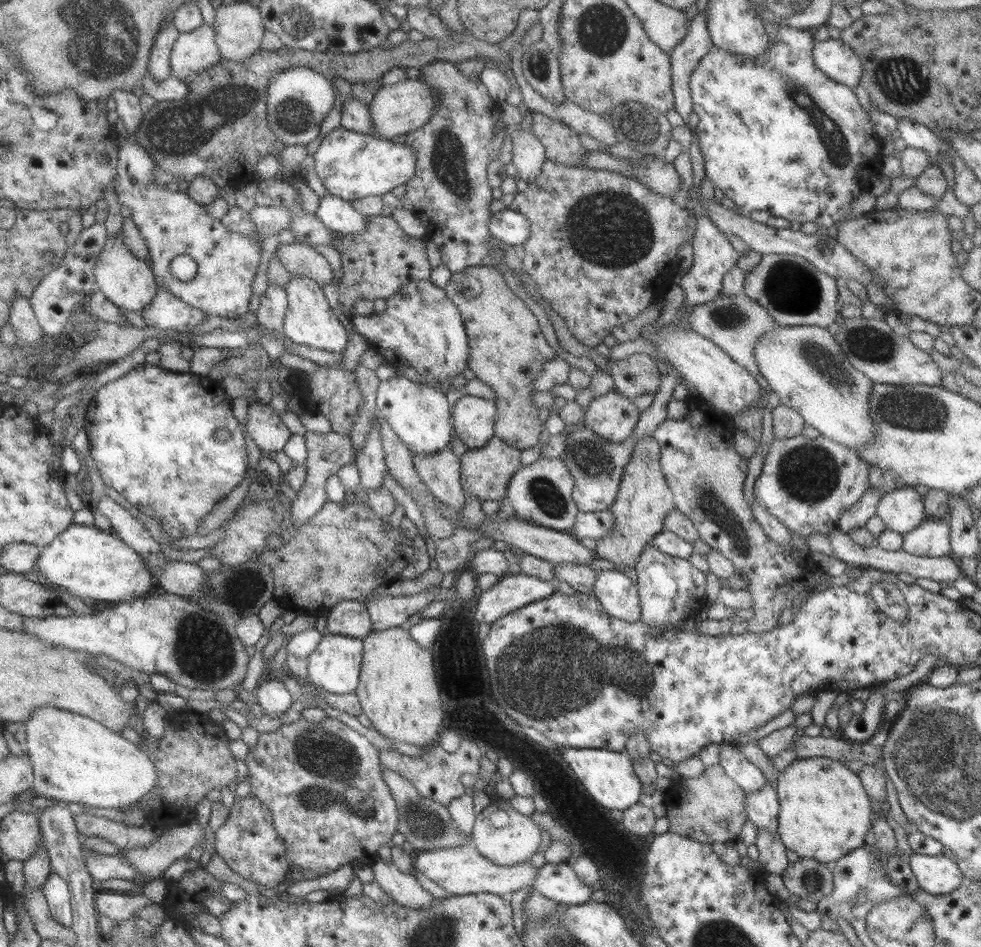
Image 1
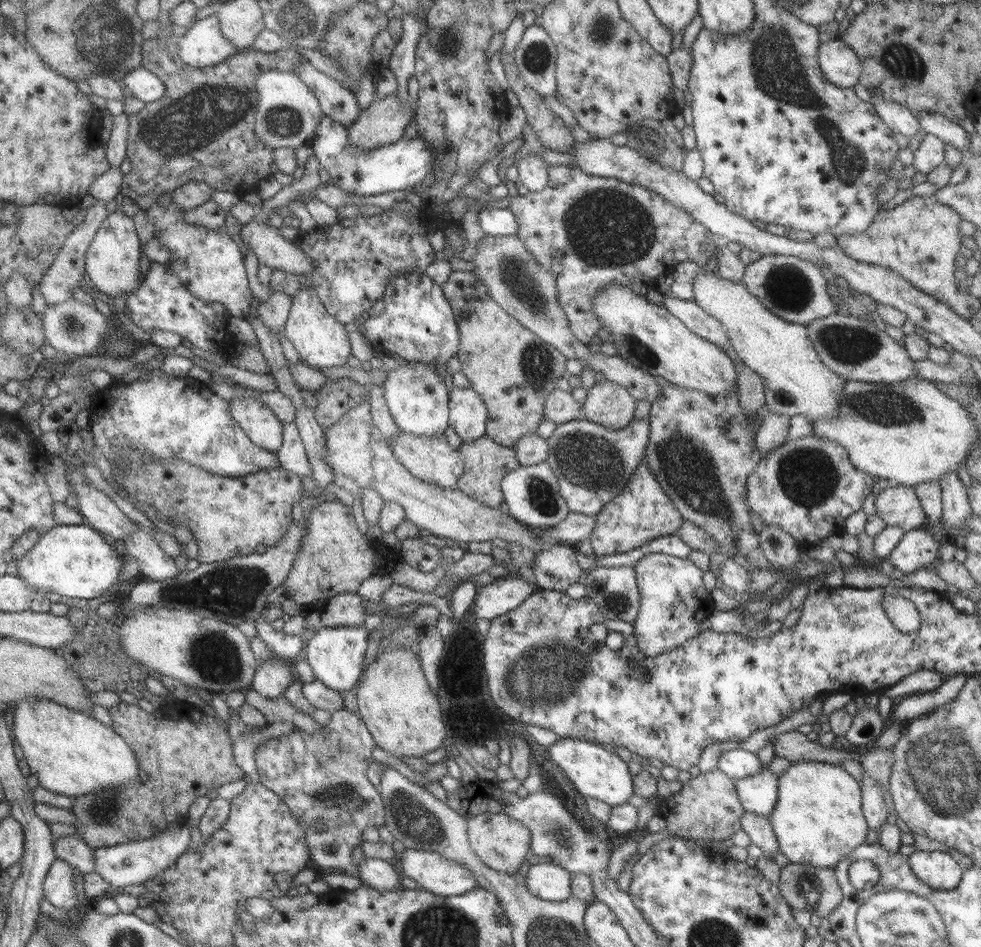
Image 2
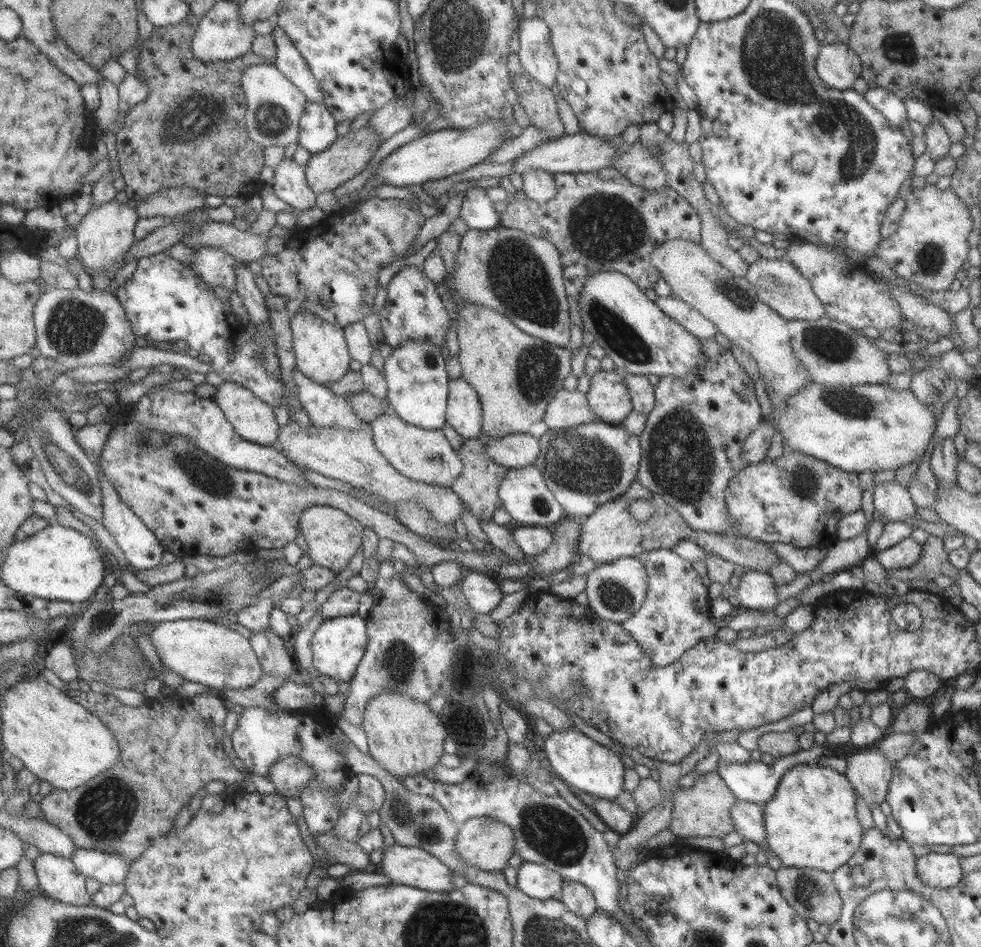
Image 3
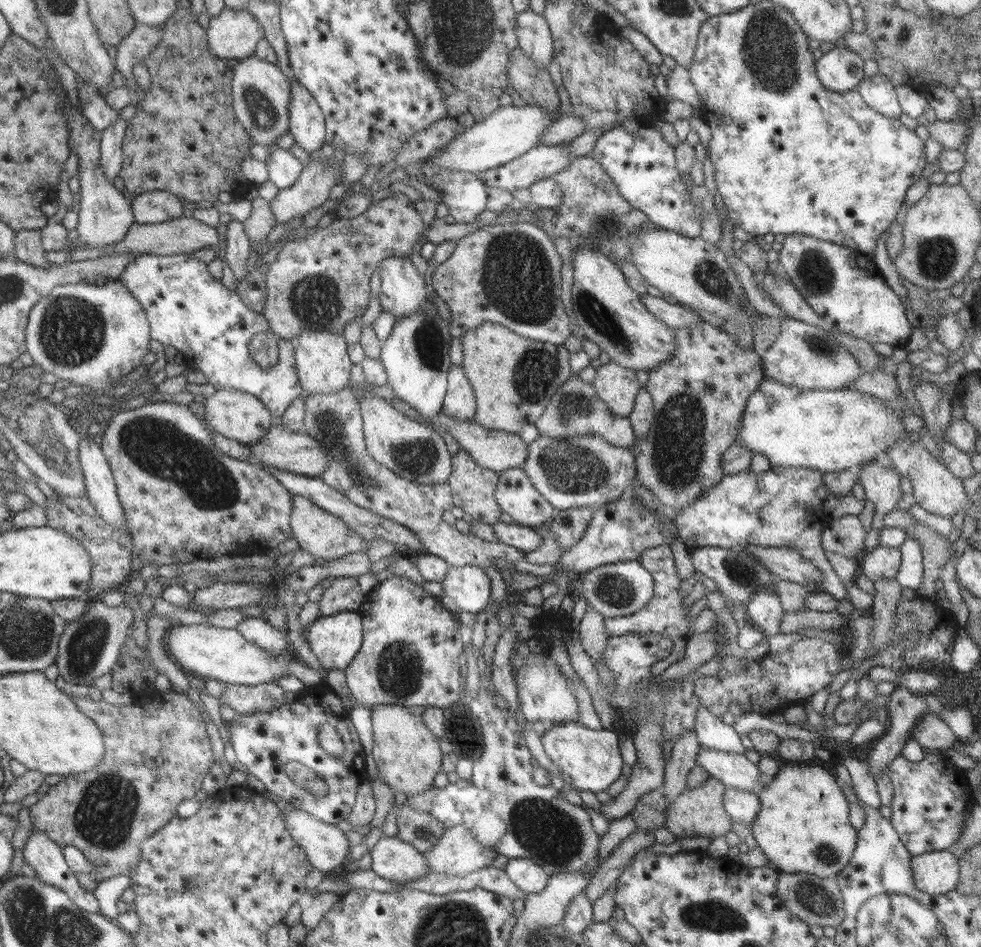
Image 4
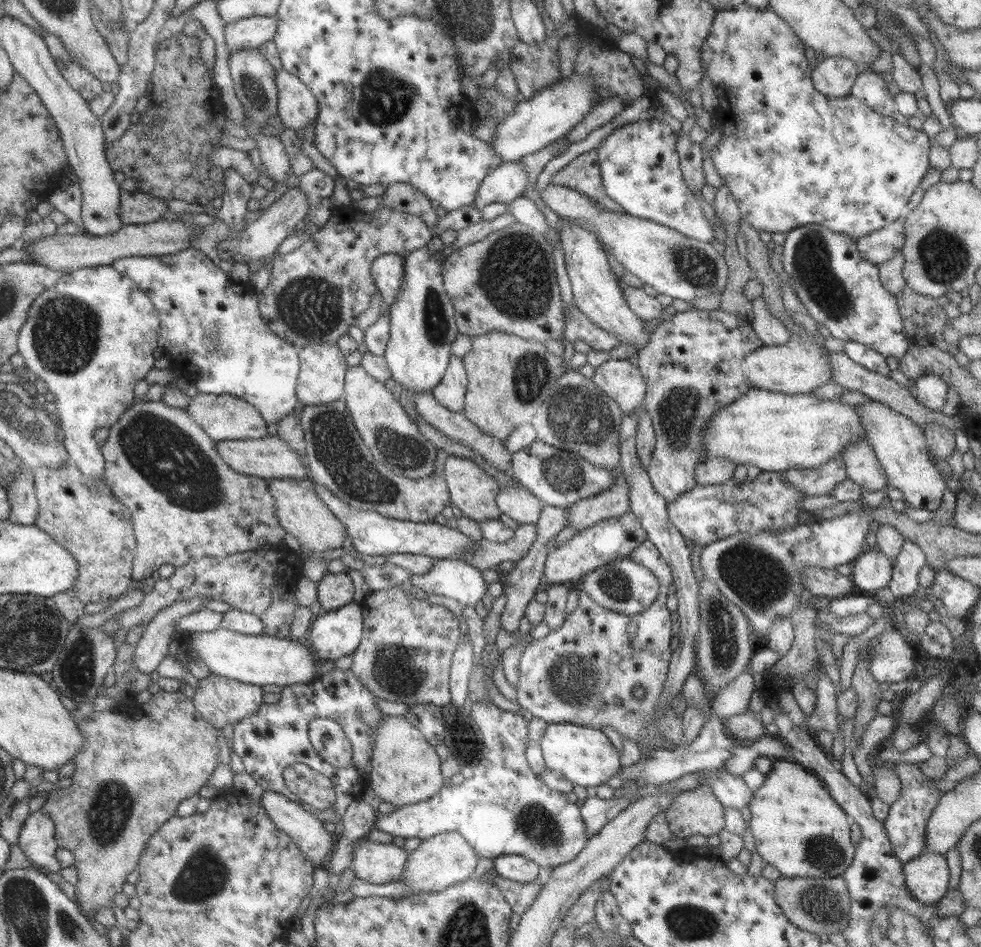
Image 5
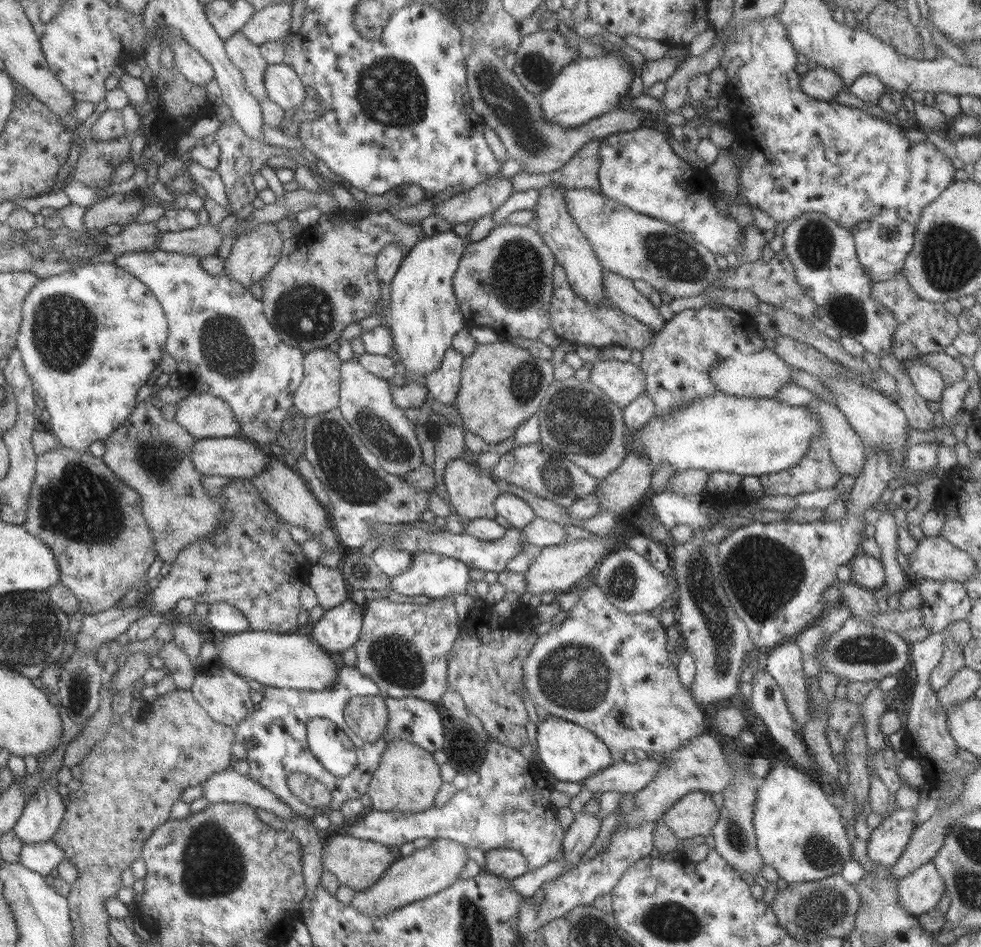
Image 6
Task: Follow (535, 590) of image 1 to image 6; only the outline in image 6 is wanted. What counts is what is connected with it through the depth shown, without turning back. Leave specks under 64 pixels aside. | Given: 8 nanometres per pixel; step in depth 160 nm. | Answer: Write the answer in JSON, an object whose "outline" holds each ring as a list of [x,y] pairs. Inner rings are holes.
{"outline":[[[427,551],[414,552],[412,555],[413,562],[407,572],[397,574],[397,577],[391,578],[388,588],[404,594],[405,596],[427,596],[429,598],[439,598],[452,596],[457,593],[466,593],[467,584],[469,584],[469,570],[463,562],[454,560],[440,554]]]}

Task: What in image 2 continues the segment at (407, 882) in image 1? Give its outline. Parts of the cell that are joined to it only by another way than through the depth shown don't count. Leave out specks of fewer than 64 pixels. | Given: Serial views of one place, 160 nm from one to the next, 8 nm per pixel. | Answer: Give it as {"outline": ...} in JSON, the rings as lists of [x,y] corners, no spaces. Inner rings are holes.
{"outline":[[[363,857],[356,867],[357,877],[369,887],[381,892],[384,892],[385,889],[388,891],[403,889],[397,882],[398,878],[403,876],[395,871],[389,861]]]}

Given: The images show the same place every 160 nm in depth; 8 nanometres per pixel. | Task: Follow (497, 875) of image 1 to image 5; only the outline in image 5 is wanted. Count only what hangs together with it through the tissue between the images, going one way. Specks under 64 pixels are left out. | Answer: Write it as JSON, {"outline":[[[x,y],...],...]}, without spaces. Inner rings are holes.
{"outline":[[[361,839],[354,845],[350,869],[354,878],[371,884],[398,880],[408,852],[393,843],[372,842]]]}

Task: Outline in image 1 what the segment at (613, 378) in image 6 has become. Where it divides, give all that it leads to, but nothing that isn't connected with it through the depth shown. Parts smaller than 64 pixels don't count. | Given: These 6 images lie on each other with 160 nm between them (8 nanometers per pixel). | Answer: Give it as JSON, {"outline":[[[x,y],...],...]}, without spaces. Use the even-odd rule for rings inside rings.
{"outline":[[[611,389],[592,397],[584,410],[583,426],[609,442],[623,442],[633,434],[639,418],[638,408],[626,396]]]}

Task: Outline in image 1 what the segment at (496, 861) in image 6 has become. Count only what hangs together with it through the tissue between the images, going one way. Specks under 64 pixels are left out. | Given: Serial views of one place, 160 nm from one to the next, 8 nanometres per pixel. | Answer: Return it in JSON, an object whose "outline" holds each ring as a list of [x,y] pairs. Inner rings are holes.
{"outline":[[[567,862],[544,863],[537,869],[531,889],[561,906],[588,902],[593,891],[577,878]]]}

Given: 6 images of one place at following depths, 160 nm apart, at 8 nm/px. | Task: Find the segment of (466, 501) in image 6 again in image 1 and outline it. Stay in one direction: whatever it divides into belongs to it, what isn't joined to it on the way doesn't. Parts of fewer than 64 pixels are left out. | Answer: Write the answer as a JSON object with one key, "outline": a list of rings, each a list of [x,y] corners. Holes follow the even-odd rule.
{"outline":[[[492,437],[483,448],[467,449],[460,458],[460,485],[463,493],[481,501],[501,501],[506,495],[506,486],[511,476],[521,467],[519,456],[521,450]]]}

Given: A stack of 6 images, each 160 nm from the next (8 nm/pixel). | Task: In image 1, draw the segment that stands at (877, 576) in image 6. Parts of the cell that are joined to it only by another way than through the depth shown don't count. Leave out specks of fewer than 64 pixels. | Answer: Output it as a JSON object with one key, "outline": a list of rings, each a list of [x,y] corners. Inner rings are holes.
{"outline":[[[926,518],[919,526],[902,534],[900,549],[913,556],[951,556],[947,520]]]}

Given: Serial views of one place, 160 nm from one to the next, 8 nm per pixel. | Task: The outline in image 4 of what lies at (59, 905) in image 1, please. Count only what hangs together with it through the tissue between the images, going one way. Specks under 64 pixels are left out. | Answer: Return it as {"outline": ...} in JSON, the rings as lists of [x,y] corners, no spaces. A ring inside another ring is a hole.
{"outline":[[[33,831],[27,837],[21,856],[35,870],[41,882],[60,888],[80,910],[100,914],[93,893],[79,886],[76,874],[69,870],[62,847],[49,840],[43,831]]]}

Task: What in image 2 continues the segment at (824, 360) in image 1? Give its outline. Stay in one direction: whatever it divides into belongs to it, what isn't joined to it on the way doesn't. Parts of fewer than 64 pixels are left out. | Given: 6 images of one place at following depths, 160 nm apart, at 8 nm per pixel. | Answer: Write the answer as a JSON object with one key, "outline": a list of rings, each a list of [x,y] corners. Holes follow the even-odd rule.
{"outline":[[[707,267],[699,269],[691,286],[692,302],[720,322],[728,344],[741,362],[761,377],[768,412],[789,417],[803,415],[810,421],[817,417],[830,419],[836,413],[841,387],[847,380],[835,376],[823,366],[811,348],[804,325],[779,318],[765,308],[743,283],[721,278]]]}

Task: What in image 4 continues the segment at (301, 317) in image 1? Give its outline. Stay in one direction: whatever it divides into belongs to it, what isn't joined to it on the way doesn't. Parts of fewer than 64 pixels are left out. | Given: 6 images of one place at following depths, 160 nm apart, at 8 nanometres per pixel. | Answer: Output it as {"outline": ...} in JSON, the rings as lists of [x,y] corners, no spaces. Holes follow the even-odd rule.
{"outline":[[[303,328],[294,340],[294,359],[298,383],[308,394],[329,394],[348,386],[352,362],[342,333]]]}

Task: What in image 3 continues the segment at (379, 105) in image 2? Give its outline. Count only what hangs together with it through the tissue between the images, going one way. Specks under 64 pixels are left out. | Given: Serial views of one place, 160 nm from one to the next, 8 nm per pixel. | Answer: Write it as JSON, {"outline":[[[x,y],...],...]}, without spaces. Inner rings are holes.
{"outline":[[[366,124],[355,133],[348,133],[341,139],[335,139],[321,152],[313,153],[304,164],[304,175],[307,186],[317,195],[325,190],[333,190],[349,178],[359,174],[368,163],[381,142],[376,132]]]}

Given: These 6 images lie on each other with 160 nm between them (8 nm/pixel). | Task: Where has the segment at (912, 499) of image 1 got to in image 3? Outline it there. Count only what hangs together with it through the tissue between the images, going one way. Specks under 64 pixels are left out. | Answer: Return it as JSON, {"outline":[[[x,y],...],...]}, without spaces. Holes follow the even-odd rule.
{"outline":[[[896,481],[883,482],[873,488],[873,507],[875,515],[886,521],[903,521],[916,515],[917,507],[913,505],[906,487]]]}

